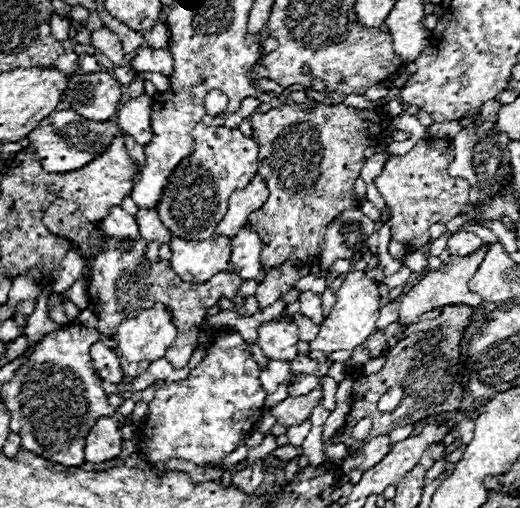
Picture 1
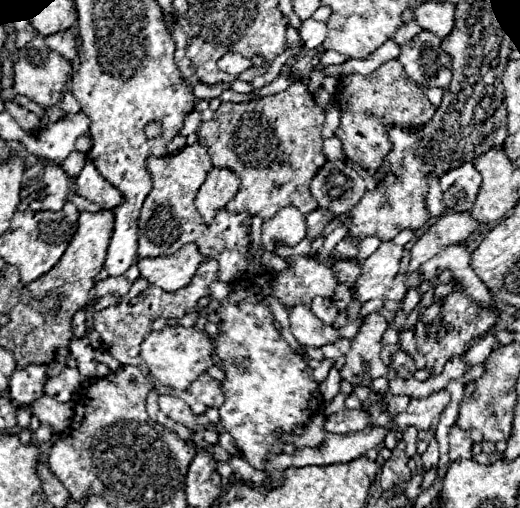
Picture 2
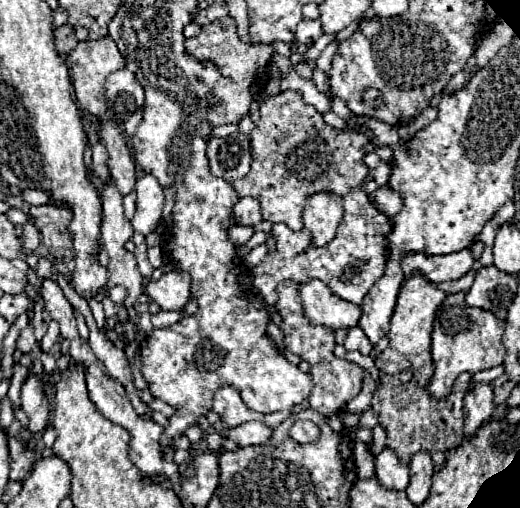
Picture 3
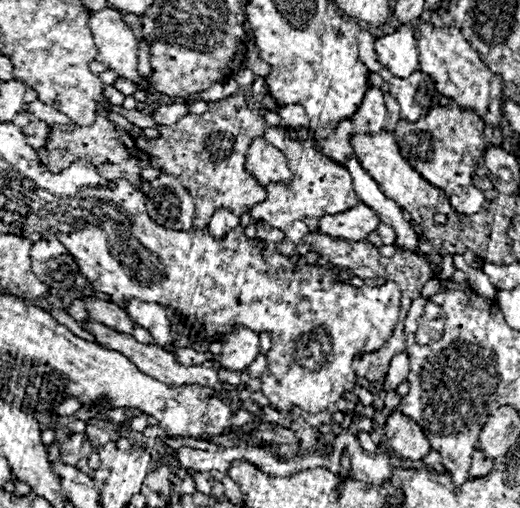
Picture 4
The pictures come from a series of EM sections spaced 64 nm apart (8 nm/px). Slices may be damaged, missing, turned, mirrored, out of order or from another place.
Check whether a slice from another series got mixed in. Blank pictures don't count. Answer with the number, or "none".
none

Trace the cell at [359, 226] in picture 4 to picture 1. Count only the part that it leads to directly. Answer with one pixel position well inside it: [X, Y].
[196, 262]

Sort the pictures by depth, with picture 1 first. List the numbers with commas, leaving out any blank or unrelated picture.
1, 2, 3, 4

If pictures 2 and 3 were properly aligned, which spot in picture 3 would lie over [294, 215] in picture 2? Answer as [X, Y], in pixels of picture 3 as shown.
[242, 204]

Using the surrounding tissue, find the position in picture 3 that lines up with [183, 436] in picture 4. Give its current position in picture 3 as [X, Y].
[77, 297]

